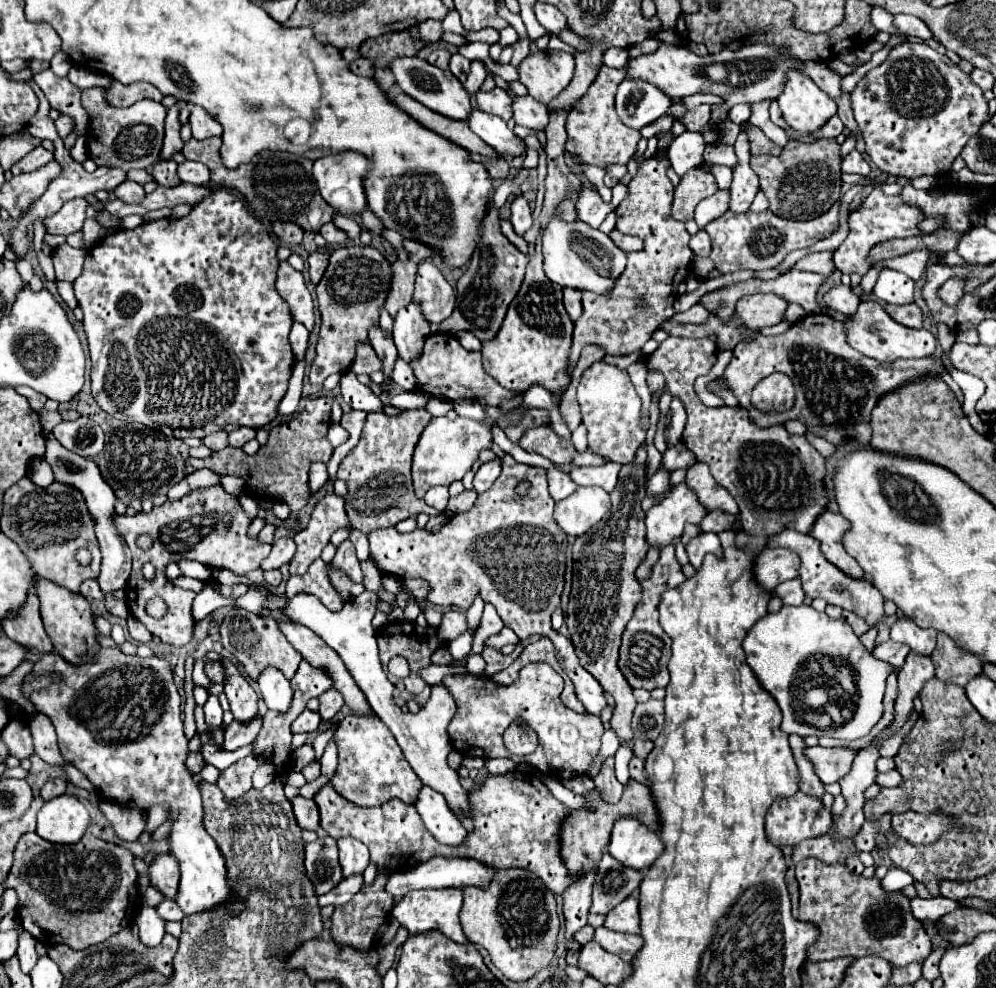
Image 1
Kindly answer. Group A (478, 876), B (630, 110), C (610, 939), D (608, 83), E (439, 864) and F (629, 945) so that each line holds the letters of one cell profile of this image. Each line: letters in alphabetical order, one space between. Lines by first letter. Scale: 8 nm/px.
A E
B
C F
D

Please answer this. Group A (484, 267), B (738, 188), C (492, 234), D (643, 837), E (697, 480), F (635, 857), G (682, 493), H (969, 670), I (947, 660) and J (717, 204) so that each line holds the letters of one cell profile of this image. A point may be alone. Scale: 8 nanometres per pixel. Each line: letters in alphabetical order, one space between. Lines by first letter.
A C
B
D F
E
G
H I
J

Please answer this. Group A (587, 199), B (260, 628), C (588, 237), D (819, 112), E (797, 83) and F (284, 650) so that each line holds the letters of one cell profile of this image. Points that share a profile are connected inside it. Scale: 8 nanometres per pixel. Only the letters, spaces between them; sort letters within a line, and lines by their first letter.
A
B F
C
D E

